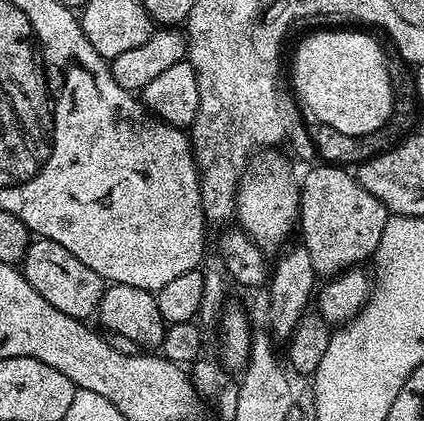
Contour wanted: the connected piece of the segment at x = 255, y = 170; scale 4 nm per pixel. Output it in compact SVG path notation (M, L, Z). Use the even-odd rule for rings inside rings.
M281 150L258 151L250 159L249 165L245 167L245 173L241 176L241 185L237 187L236 223L241 231L249 235L266 254L276 253L286 247L287 241L285 239L292 232L294 235L301 215L301 176L293 169L294 161L288 155L286 156L281 153Z

